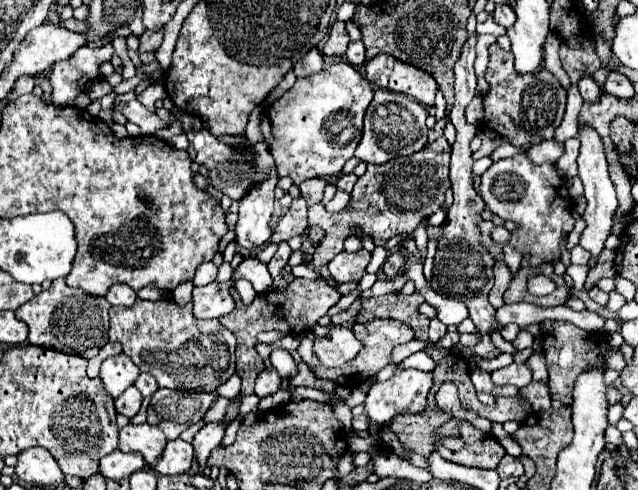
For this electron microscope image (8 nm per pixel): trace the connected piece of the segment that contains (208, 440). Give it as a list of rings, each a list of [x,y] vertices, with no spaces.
[[[208,423],[194,435],[194,457],[202,471],[208,471],[208,455],[220,445],[224,437],[224,427],[220,423]]]

